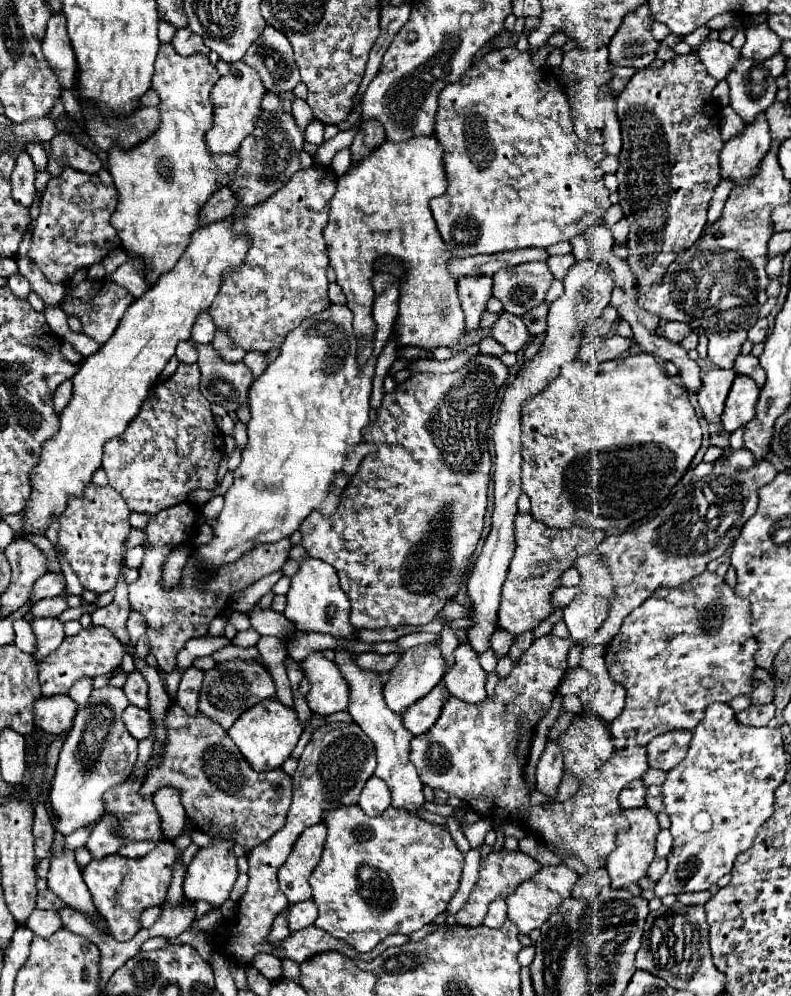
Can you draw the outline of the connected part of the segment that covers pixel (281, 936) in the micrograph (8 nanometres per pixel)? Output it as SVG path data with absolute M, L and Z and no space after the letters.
M279 913L277 919L275 919L275 925L273 925L271 933L269 933L269 943L271 943L275 949L277 949L279 943L285 941L285 939L289 937L289 933L291 933L285 923L287 923L287 921L285 921L285 913Z

